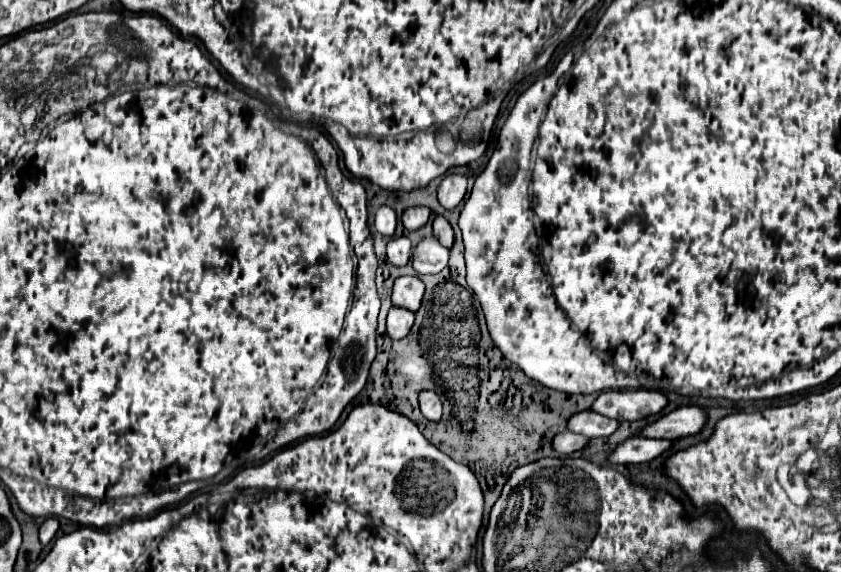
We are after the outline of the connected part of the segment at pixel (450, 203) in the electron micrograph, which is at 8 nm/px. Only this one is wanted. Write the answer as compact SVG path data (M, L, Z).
M448 174L444 176L440 188L438 188L438 202L446 210L454 210L466 194L466 178L460 174Z

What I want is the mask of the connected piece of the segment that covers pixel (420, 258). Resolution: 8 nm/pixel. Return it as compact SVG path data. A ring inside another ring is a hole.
M424 238L412 254L412 266L418 276L424 274L438 274L448 266L448 250L438 244L434 238Z

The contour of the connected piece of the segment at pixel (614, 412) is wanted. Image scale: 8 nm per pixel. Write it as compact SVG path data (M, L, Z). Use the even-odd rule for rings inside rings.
M608 390L594 400L590 410L616 420L640 420L658 414L666 402L658 390Z

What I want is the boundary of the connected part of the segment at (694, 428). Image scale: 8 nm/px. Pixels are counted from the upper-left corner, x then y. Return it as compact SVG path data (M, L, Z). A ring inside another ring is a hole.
M680 406L664 416L660 416L656 422L646 424L636 432L636 436L642 438L660 438L660 440L674 440L680 436L692 436L702 430L706 422L704 410L698 406Z

